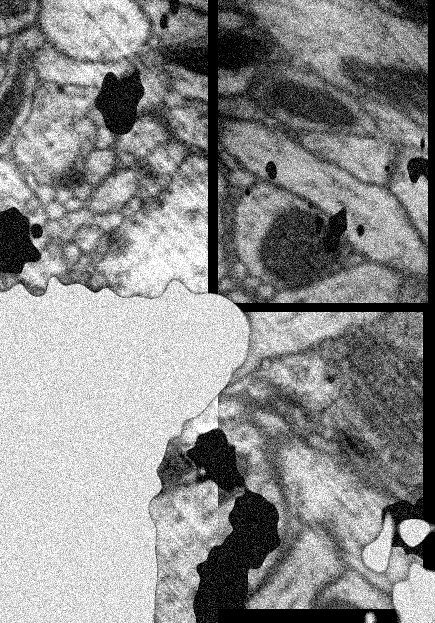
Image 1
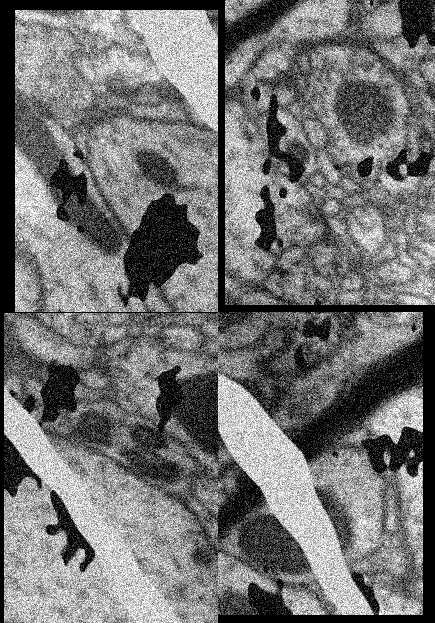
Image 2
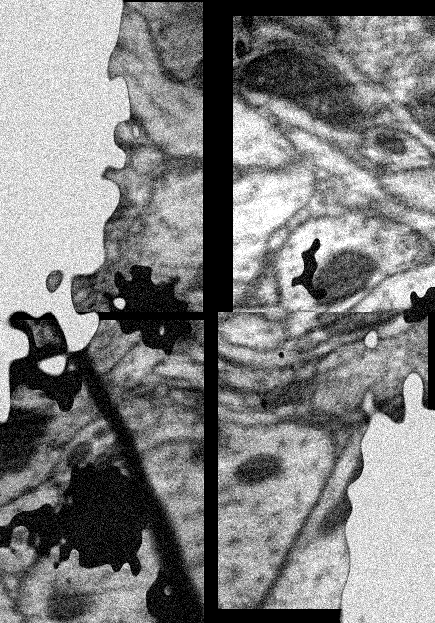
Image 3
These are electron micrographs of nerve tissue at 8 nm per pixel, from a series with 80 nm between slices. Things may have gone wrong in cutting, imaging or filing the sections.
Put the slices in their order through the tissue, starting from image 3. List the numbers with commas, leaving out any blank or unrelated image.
3, 2, 1

